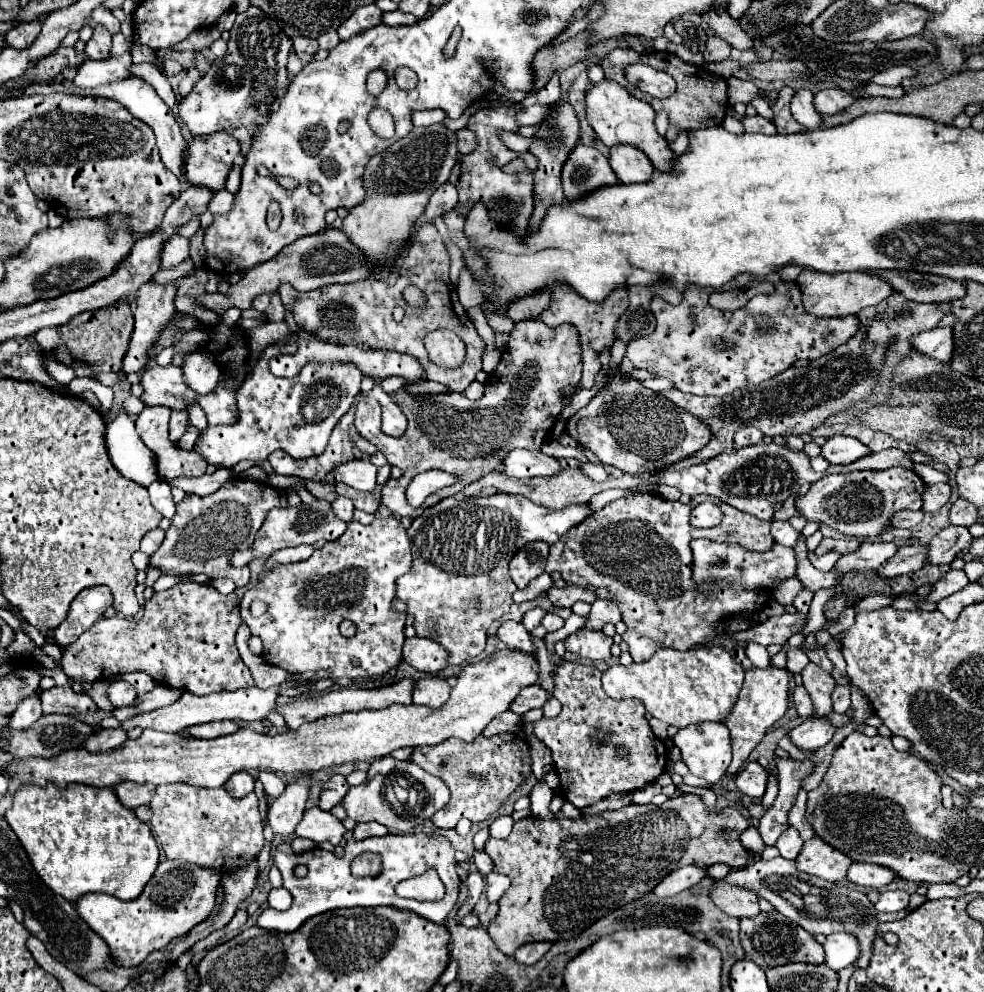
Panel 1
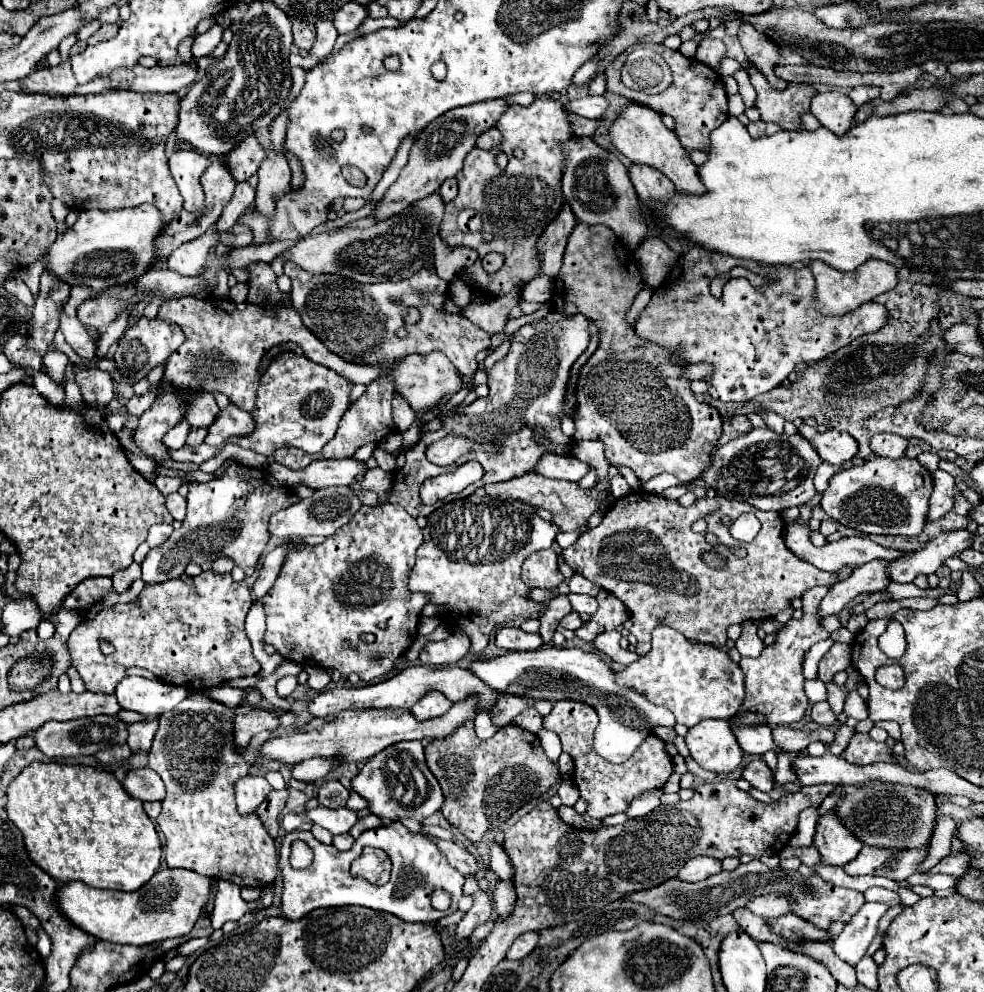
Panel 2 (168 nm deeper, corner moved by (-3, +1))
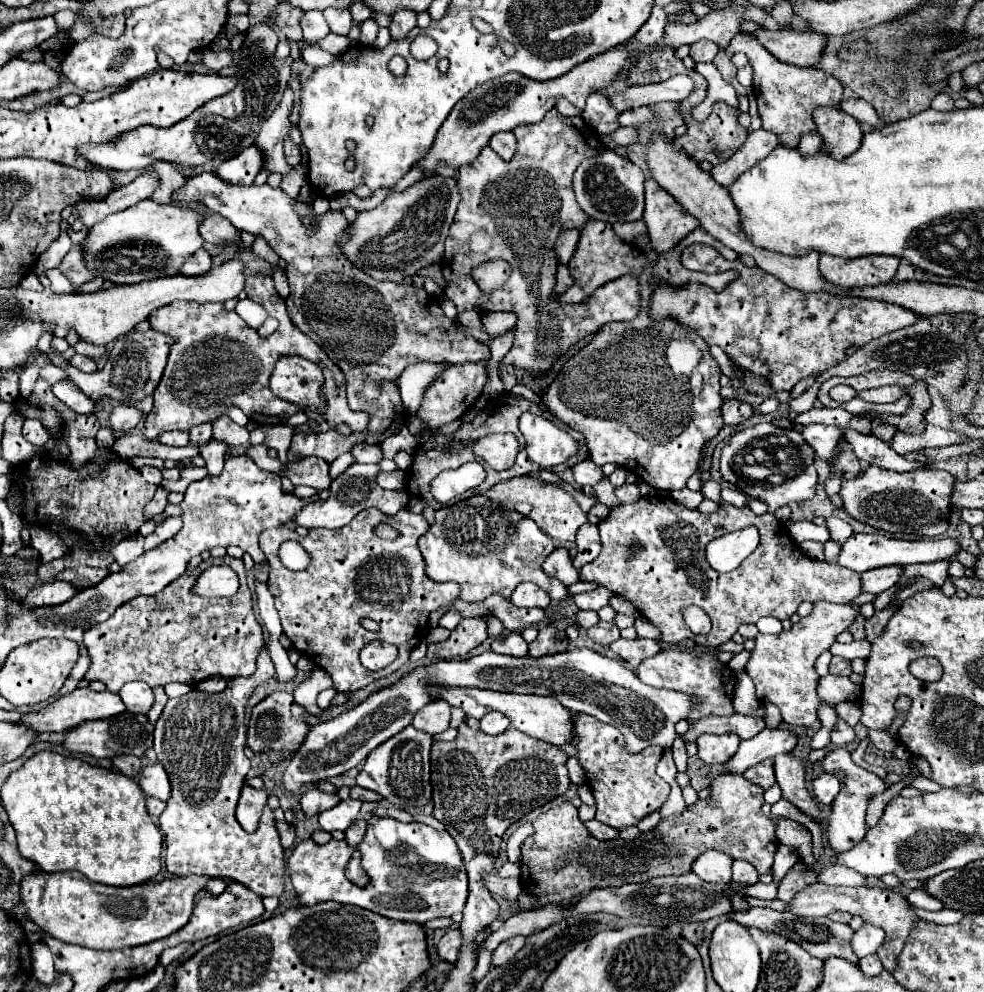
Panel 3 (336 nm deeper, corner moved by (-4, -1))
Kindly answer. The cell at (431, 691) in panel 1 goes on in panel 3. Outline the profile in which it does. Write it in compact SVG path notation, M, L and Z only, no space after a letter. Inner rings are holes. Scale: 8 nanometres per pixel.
M438 700L438 702L430 702L430 706L424 706L422 710L418 710L418 714L414 714L414 722L412 726L422 730L422 732L428 732L428 734L440 734L448 728L448 722L450 722L450 710L452 706L444 700Z

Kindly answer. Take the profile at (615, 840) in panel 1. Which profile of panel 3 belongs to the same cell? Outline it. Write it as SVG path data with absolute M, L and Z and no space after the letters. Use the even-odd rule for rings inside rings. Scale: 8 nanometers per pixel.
M722 774L712 778L710 782L710 796L706 800L698 800L692 806L686 806L684 812L674 814L670 818L662 818L656 828L652 828L648 834L640 834L636 840L626 842L622 838L610 840L610 842L598 842L594 840L584 824L578 818L578 810L570 802L562 802L558 808L552 808L544 814L540 814L532 826L534 834L528 836L520 850L522 850L522 888L536 898L536 910L548 904L556 906L574 906L578 898L586 898L590 890L602 888L602 886L622 886L630 882L648 882L656 876L672 876L672 874L686 874L692 868L692 862L704 854L706 850L722 850L724 854L730 854L732 858L750 862L760 874L766 874L772 868L774 854L778 850L778 838L774 822L762 814L760 806L764 804L764 792L752 782L746 782L742 774Z

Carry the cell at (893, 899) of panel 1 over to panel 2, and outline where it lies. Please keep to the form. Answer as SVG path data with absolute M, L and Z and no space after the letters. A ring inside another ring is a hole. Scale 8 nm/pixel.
M881 902L863 904L863 908L853 916L853 920L845 924L843 932L833 942L833 950L841 960L855 966L865 956L869 944L877 936L879 918L887 912L887 908L889 906Z

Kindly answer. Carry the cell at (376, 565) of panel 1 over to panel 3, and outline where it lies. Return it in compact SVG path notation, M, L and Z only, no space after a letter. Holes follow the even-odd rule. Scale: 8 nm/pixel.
M368 508L368 510L362 510L348 526L338 528L338 530L316 528L316 530L310 530L306 536L298 536L294 530L286 528L286 526L278 526L278 528L270 528L270 530L262 532L260 548L266 554L268 566L270 566L268 590L272 592L272 596L276 600L276 610L282 620L282 630L302 656L310 658L314 666L324 668L332 676L334 688L338 692L360 690L360 688L368 686L370 682L374 682L378 678L386 678L392 672L396 672L402 664L408 662L410 650L420 644L422 636L426 636L428 614L436 608L448 606L452 600L458 598L458 592L460 592L458 584L454 584L454 582L438 584L438 582L432 582L424 574L424 560L418 550L418 538L422 534L426 534L428 528L430 526L422 518L422 514L414 514L410 510L400 510L396 516L386 516L378 508ZM380 524L388 524L390 528L398 530L398 538L382 540L376 534L376 526L380 526ZM286 540L300 542L304 546L304 550L310 554L310 566L306 570L292 572L286 566L282 566L282 562L278 558L278 548ZM364 618L376 620L380 624L380 632L378 634L368 632L362 626ZM346 636L350 638L350 644L342 642ZM374 640L382 640L382 642L390 642L390 644L398 646L398 660L392 662L388 666L388 670L370 672L370 670L364 670L364 666L360 664L360 658L358 658L360 650L368 642L374 642Z

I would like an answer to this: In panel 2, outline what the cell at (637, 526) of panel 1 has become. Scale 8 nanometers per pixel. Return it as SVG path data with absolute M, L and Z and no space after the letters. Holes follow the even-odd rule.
M639 490L623 498L617 498L609 506L609 510L603 516L603 522L597 528L583 532L573 546L563 550L563 560L573 568L573 572L585 576L593 584L615 594L629 608L631 620L633 620L631 634L637 638L635 648L639 656L645 656L649 652L651 632L659 624L679 630L687 640L695 640L701 644L713 644L721 648L727 642L727 628L731 624L773 618L777 612L791 608L791 600L801 598L805 590L815 588L815 586L831 588L835 582L839 582L839 574L819 570L813 564L797 558L783 542L783 528L785 528L785 520L777 512L761 512L747 502L737 502L737 500L727 500L723 496L715 496L715 498L701 498L693 506L683 508L675 500L667 500L663 496L655 496L655 494ZM743 512L751 512L761 520L761 532L751 544L745 544L747 556L739 558L731 554L729 550L717 550L727 558L727 566L723 570L709 568L701 560L701 554L715 546L709 546L705 534L693 534L691 524L705 518L709 524L709 532L717 540L721 540L723 530L729 530L729 526L721 526L719 520L723 516L729 516L735 520Z

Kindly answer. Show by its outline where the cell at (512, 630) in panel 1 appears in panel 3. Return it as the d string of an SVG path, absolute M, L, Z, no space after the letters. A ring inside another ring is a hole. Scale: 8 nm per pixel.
M502 632L498 638L494 638L492 650L508 656L526 656L528 642L520 636L520 632Z

